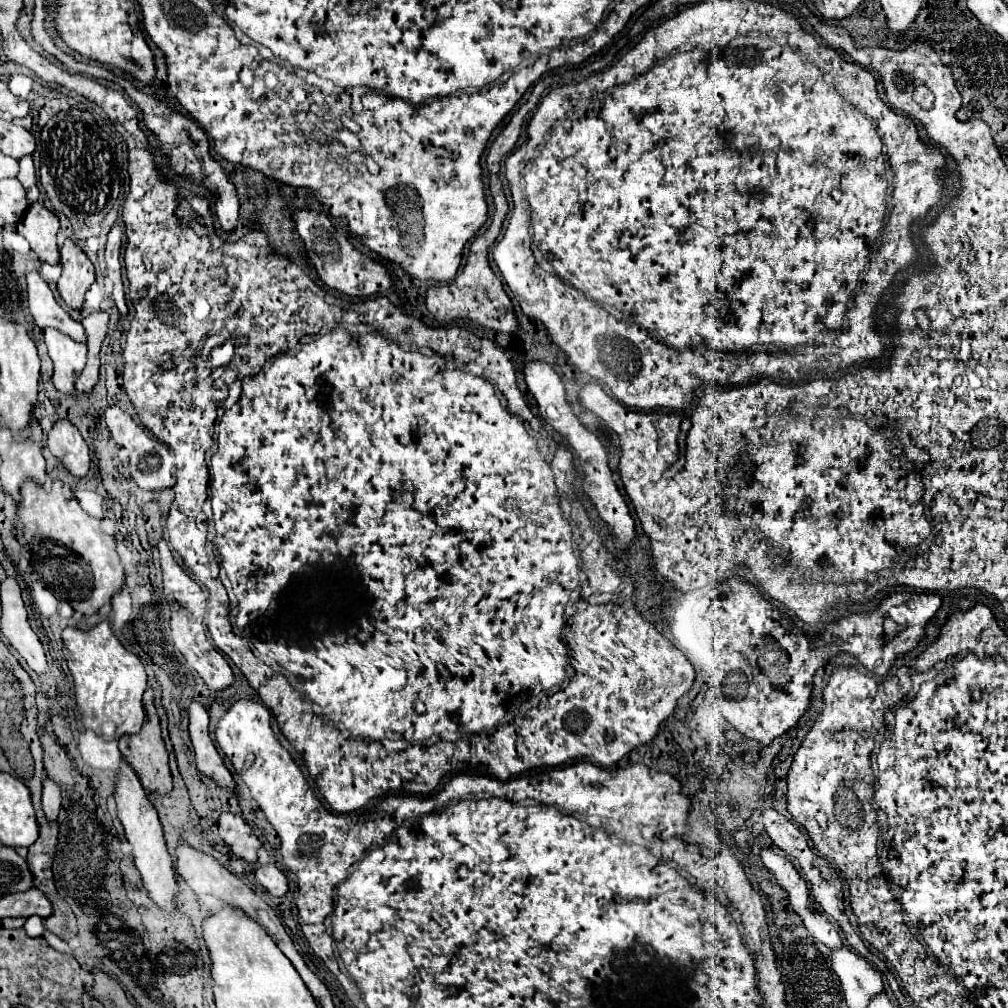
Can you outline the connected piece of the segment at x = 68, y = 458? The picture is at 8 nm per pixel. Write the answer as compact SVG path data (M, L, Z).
M57 421L49 431L49 451L65 465L73 477L85 477L89 471L91 455L85 439L71 421Z

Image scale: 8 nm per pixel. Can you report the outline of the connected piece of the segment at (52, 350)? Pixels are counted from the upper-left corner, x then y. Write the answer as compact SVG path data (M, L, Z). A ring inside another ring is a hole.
M47 329L45 331L45 345L49 349L49 357L53 359L53 385L61 393L75 393L75 381L77 375L85 367L85 355L87 355L87 345L75 343L73 339L67 339L67 335Z

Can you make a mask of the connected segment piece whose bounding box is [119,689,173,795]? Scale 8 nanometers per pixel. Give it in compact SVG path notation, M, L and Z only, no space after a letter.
M147 689L143 695L143 705L145 705L145 723L143 729L137 735L129 735L129 737L121 737L119 739L119 751L125 763L131 763L133 771L137 773L141 785L145 791L149 793L157 793L157 795L165 795L173 789L173 779L171 779L171 771L169 771L169 761L167 761L167 749L165 743L161 739L161 729L159 729L159 717L153 705L153 691Z

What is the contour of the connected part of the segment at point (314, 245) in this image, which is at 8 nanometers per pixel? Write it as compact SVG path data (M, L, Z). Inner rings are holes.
M307 209L295 211L295 223L297 223L297 231L305 243L307 255L313 261L317 275L321 277L321 281L327 287L337 289L351 297L369 297L373 293L387 291L391 287L391 279L389 279L385 267L375 263L367 255L359 253L341 233L337 233L337 229L333 227L331 217L327 213L307 211Z

